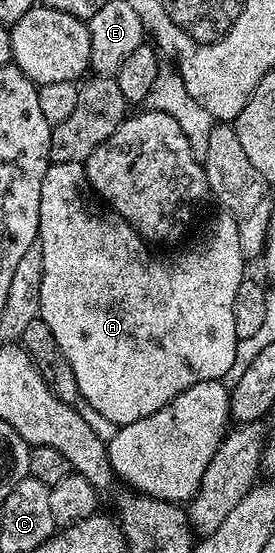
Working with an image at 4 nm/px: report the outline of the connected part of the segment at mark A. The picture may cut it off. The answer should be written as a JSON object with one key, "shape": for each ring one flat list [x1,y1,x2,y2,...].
{"shape":[[52,163,44,174,42,181,42,201,40,202,40,233,38,245,42,249,42,289,40,290,39,318,50,325,50,333,54,333,54,341,58,341,58,349,70,361,70,369,74,369,74,377,78,381,80,398,102,413,110,421,123,425,133,423,142,417,150,417,158,409,162,409,174,397,184,394,186,387,198,385,211,379,223,380,224,374,234,365,237,337,234,333,234,293,238,293,238,285,246,278,246,260,242,253,242,245,238,245,238,225,230,212,221,210,220,216,212,223,208,236,201,243,180,251,177,255,168,255,163,259,151,251,149,240,143,239,126,220,111,209,99,211,97,200,88,186,88,172,82,163]]}

